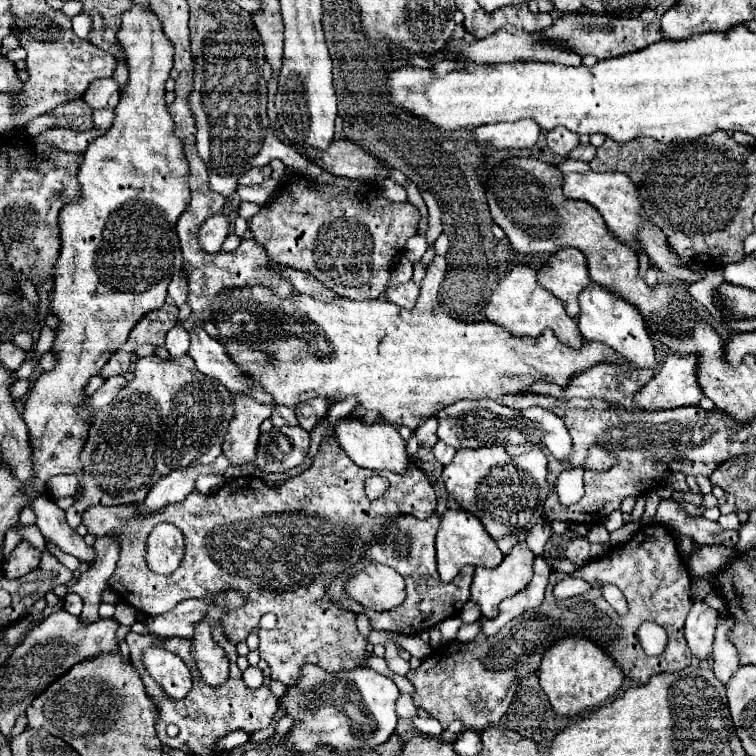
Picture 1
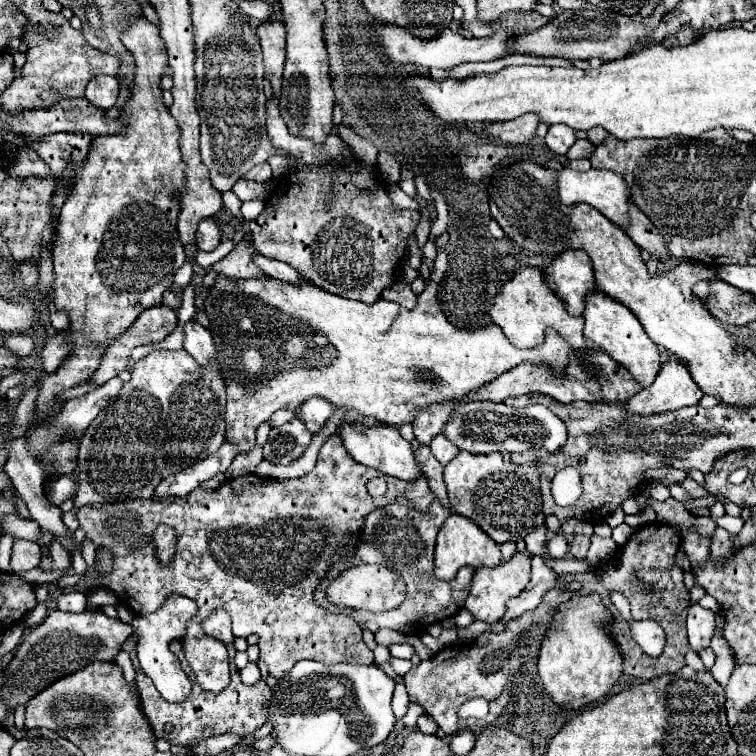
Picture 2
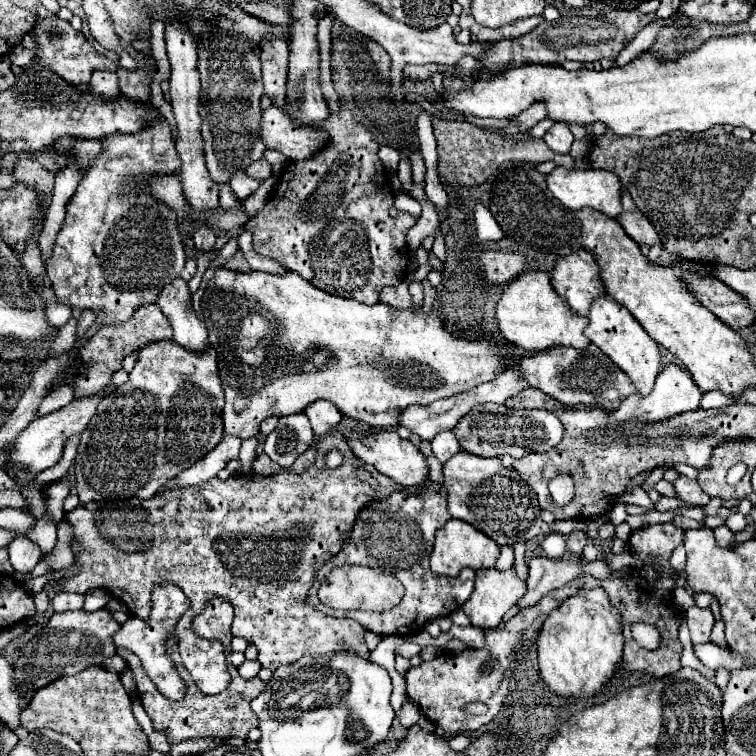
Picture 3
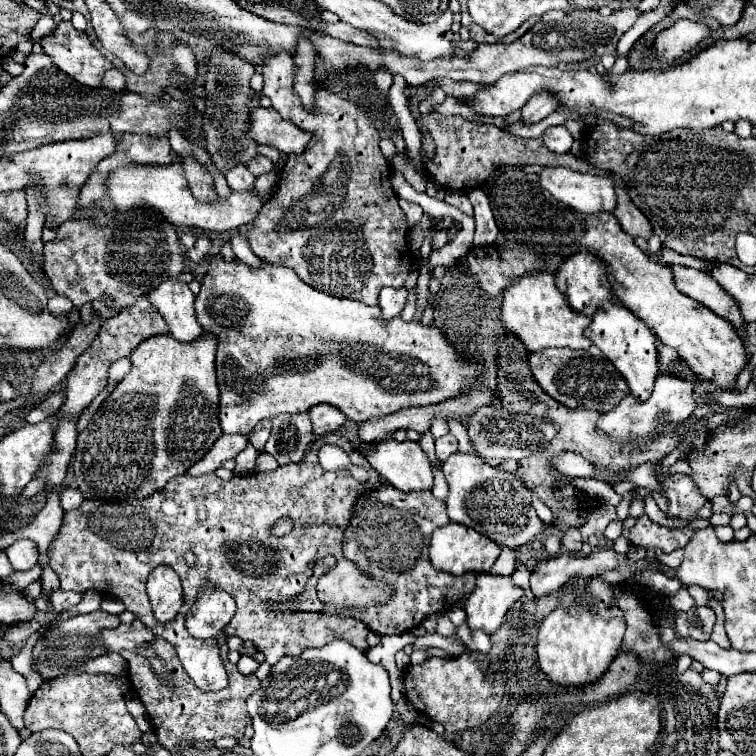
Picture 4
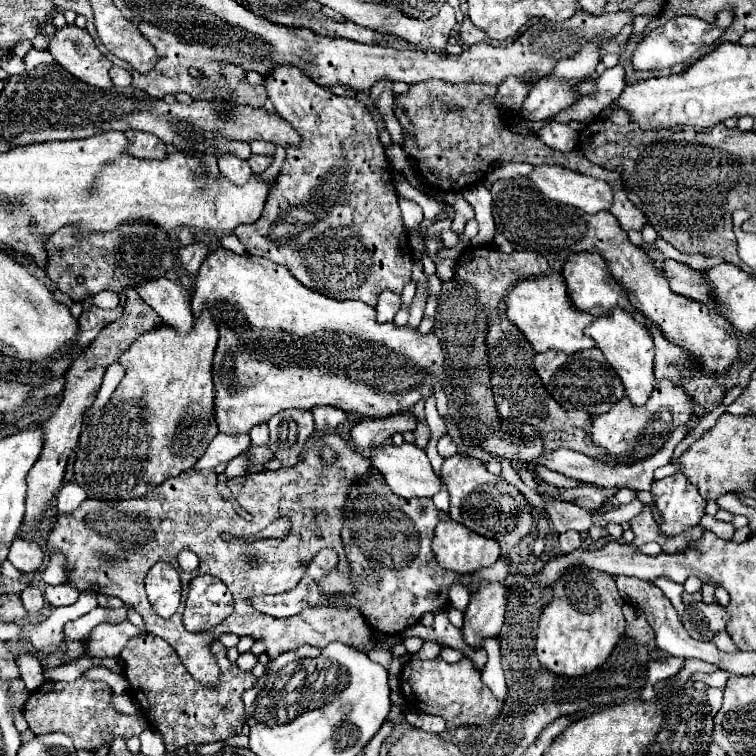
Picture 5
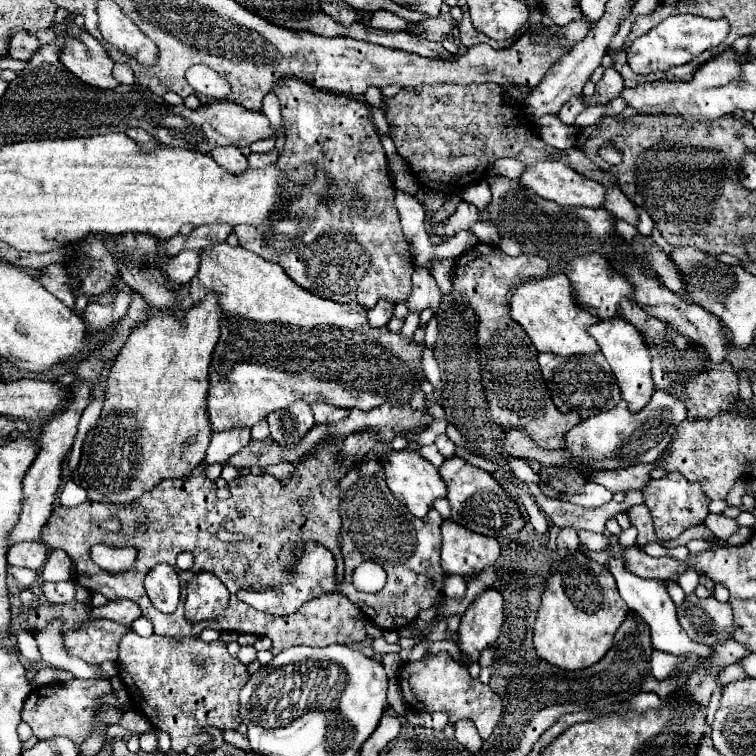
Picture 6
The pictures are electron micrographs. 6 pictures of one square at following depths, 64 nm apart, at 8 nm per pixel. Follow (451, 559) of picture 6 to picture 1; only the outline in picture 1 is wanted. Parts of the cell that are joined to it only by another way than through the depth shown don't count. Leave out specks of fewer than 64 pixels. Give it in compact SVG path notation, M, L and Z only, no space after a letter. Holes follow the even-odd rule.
M446 510L442 514L440 526L436 532L436 560L438 560L438 574L444 582L452 582L458 576L458 572L468 564L492 568L500 564L502 558L504 554L498 550L492 536L484 532L484 526L480 524L480 520L476 520L476 516L472 516L472 512Z

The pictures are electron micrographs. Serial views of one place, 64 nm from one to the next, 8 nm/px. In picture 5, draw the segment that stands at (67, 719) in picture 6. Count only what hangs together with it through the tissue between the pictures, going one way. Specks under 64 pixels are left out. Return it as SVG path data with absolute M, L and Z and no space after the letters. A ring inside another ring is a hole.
M78 678L74 682L62 682L62 690L54 690L48 684L34 690L24 706L24 716L28 728L34 734L48 734L48 732L64 732L74 740L78 750L96 752L102 746L112 744L114 738L132 738L142 734L148 724L130 714L120 714L112 704L112 688L106 682L94 682L88 678Z

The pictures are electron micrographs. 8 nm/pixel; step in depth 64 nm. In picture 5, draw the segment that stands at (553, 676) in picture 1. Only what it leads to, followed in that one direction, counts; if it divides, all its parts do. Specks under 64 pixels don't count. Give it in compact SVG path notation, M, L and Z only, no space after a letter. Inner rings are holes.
M572 568L554 584L552 590L552 602L544 606L538 624L536 654L540 664L566 678L578 678L598 670L624 634L622 600L616 592L614 578L588 568Z

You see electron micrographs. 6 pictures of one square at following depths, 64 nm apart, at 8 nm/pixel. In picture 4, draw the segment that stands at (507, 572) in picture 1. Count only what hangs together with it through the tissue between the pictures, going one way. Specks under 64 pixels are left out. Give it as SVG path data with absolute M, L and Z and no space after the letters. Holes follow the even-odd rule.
M478 574L474 592L466 598L464 610L468 614L466 624L470 630L482 630L486 634L494 634L508 608L520 600L526 592L512 582L510 576L494 576L494 574Z

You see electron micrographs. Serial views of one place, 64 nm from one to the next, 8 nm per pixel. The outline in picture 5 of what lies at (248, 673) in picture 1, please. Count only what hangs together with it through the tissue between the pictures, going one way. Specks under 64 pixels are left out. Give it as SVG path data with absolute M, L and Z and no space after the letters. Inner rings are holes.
M244 652L244 654L240 654L240 658L236 660L238 668L240 668L240 670L246 670L246 672L250 672L250 670L256 666L256 662L258 662L258 658L256 658L252 652Z

